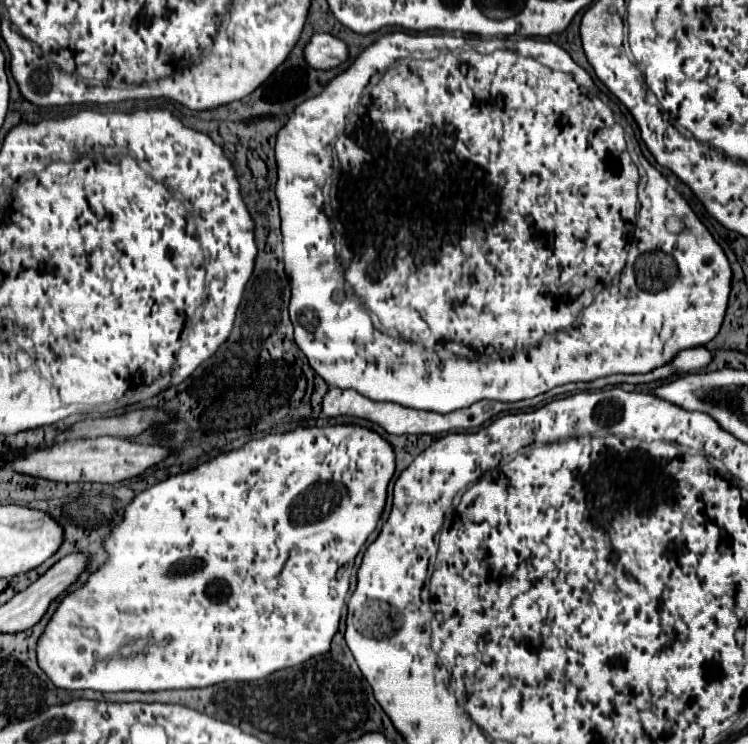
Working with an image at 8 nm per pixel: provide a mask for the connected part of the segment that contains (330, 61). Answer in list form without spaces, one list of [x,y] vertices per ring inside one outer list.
[[[314,34],[304,54],[310,66],[326,70],[326,68],[336,68],[348,60],[348,46],[336,36]]]

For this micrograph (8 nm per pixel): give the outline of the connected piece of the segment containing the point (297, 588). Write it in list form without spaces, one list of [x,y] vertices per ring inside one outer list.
[[[326,426],[326,428],[298,428],[288,434],[266,436],[252,440],[240,450],[222,454],[190,472],[158,482],[150,490],[144,490],[126,508],[124,520],[112,530],[104,542],[110,552],[110,562],[98,572],[90,574],[84,588],[70,592],[54,612],[44,634],[38,640],[38,664],[58,688],[68,690],[100,690],[100,692],[156,692],[156,690],[186,690],[206,688],[218,682],[246,682],[262,680],[276,670],[296,666],[312,656],[330,650],[330,642],[338,632],[340,612],[350,588],[350,572],[354,558],[364,546],[370,532],[376,528],[378,518],[386,504],[386,488],[394,474],[394,448],[376,432],[362,426]]]

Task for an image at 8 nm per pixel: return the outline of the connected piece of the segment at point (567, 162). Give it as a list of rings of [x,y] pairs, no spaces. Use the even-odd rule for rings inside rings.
[[[392,32],[392,34],[384,34],[384,36],[382,36],[382,38],[380,38],[380,40],[378,40],[378,42],[374,42],[374,44],[372,44],[372,46],[368,46],[368,48],[366,48],[366,50],[364,50],[364,52],[362,52],[362,54],[360,54],[360,56],[358,56],[358,58],[356,58],[356,62],[354,62],[354,64],[352,64],[352,66],[350,66],[350,68],[348,68],[348,70],[344,70],[344,72],[342,72],[342,74],[340,74],[340,76],[336,76],[336,78],[334,78],[334,80],[332,80],[332,82],[330,82],[330,84],[328,84],[328,86],[326,86],[326,88],[324,88],[324,90],[322,90],[322,92],[320,92],[320,94],[318,94],[318,96],[314,96],[314,98],[308,98],[308,100],[306,100],[306,102],[304,102],[304,104],[300,104],[300,106],[298,106],[298,108],[296,108],[296,112],[294,112],[294,116],[292,116],[292,118],[290,118],[290,120],[288,120],[288,124],[286,124],[286,126],[284,126],[284,128],[282,128],[282,130],[280,130],[280,132],[278,132],[278,138],[276,138],[276,162],[278,162],[278,182],[276,182],[276,187],[275,187],[275,193],[276,193],[276,196],[278,196],[278,202],[280,202],[280,216],[282,216],[282,236],[284,236],[284,264],[286,264],[286,274],[288,274],[288,276],[290,276],[290,286],[292,286],[292,300],[290,300],[290,318],[292,318],[292,324],[294,324],[294,340],[296,340],[296,344],[298,344],[298,346],[300,346],[300,350],[302,350],[302,352],[304,352],[304,354],[306,354],[306,358],[308,358],[308,362],[310,362],[310,366],[312,366],[312,368],[314,368],[314,370],[316,370],[316,372],[318,372],[318,374],[320,374],[320,376],[322,376],[322,378],[324,378],[324,380],[326,380],[326,382],[328,382],[328,384],[330,384],[330,386],[338,386],[338,388],[354,388],[354,390],[358,390],[358,392],[360,392],[360,394],[362,394],[362,396],[366,396],[366,398],[370,398],[370,400],[376,400],[376,402],[394,402],[394,404],[402,404],[402,406],[406,406],[406,408],[416,408],[416,410],[432,410],[432,412],[440,412],[440,414],[446,414],[446,412],[454,412],[454,410],[460,410],[460,408],[466,408],[466,406],[472,406],[472,404],[474,404],[474,402],[472,402],[472,400],[476,400],[476,402],[480,402],[480,400],[484,400],[484,398],[490,398],[490,400],[500,400],[500,402],[516,402],[516,400],[526,400],[526,398],[534,398],[534,396],[538,396],[538,394],[542,394],[542,392],[548,392],[548,390],[550,390],[550,388],[556,388],[556,386],[562,386],[562,384],[568,384],[568,382],[588,382],[588,380],[596,380],[596,378],[602,378],[602,376],[610,376],[610,374],[644,374],[644,372],[650,372],[650,370],[654,370],[654,368],[658,368],[658,366],[664,366],[664,364],[668,364],[668,362],[670,362],[670,360],[672,360],[672,358],[674,358],[674,356],[676,356],[676,354],[678,354],[678,352],[680,352],[680,350],[686,350],[686,348],[694,348],[694,346],[704,346],[704,344],[706,344],[706,342],[710,342],[710,340],[712,340],[712,338],[714,338],[714,336],[716,336],[716,334],[718,334],[718,330],[720,330],[720,326],[722,326],[722,320],[724,320],[724,312],[726,312],[726,304],[728,304],[728,294],[730,294],[730,278],[732,278],[732,270],[730,270],[730,264],[728,264],[728,260],[726,260],[726,254],[724,254],[724,250],[722,250],[722,248],[720,248],[720,244],[718,244],[718,242],[716,242],[716,240],[714,240],[714,238],[712,238],[712,236],[710,236],[710,232],[708,232],[708,230],[706,230],[706,226],[704,226],[704,224],[702,224],[702,222],[700,222],[700,220],[698,220],[698,218],[696,218],[696,214],[694,214],[694,212],[692,212],[692,210],[690,210],[690,206],[688,206],[688,202],[686,202],[686,200],[684,200],[684,198],[682,198],[682,196],[680,196],[680,194],[678,194],[678,192],[676,192],[676,188],[672,188],[672,186],[670,186],[670,184],[668,184],[668,180],[666,180],[666,178],[664,178],[664,176],[662,176],[662,174],[660,174],[660,172],[658,172],[658,170],[656,170],[656,168],[654,168],[654,166],[650,166],[650,164],[648,164],[648,162],[646,162],[646,160],[644,160],[644,158],[642,158],[642,166],[644,166],[644,170],[646,170],[646,174],[648,174],[648,182],[646,182],[646,188],[644,188],[644,194],[642,194],[642,198],[640,198],[640,212],[636,212],[636,184],[638,184],[638,170],[636,170],[636,166],[634,166],[634,164],[632,164],[632,160],[630,160],[630,154],[628,154],[628,150],[626,150],[626,142],[624,142],[624,130],[622,130],[622,126],[620,126],[620,124],[618,124],[618,122],[616,122],[616,120],[614,120],[614,114],[612,114],[612,110],[610,110],[610,108],[608,108],[608,106],[606,106],[606,104],[604,104],[604,102],[602,102],[602,100],[600,100],[600,98],[596,98],[596,96],[594,96],[594,94],[590,94],[590,92],[586,92],[586,90],[584,90],[584,88],[592,88],[592,84],[594,84],[594,82],[592,82],[592,78],[590,78],[590,74],[588,74],[588,72],[586,72],[586,70],[584,70],[584,68],[580,68],[580,66],[578,66],[578,64],[574,64],[574,62],[572,62],[572,58],[570,58],[570,56],[568,56],[568,54],[566,54],[566,52],[564,52],[564,50],[562,50],[562,48],[558,48],[558,46],[554,46],[554,44],[552,44],[552,42],[544,42],[544,40],[534,40],[534,38],[518,38],[518,40],[508,40],[508,38],[502,38],[502,40],[500,40],[500,38],[496,38],[496,40],[492,40],[492,38],[466,38],[466,44],[464,44],[464,48],[476,48],[476,52],[474,52],[474,50],[462,50],[462,52],[450,52],[450,50],[444,50],[444,48],[452,48],[452,36],[448,36],[448,34],[444,34],[444,36],[424,36],[424,34],[416,34],[416,36],[410,36],[410,34],[408,34],[408,32]],[[494,48],[516,48],[516,52],[520,52],[520,56],[518,56],[518,54],[516,54],[516,52],[512,52],[512,50],[496,50],[496,52],[492,52],[492,50],[494,50]],[[428,50],[430,50],[430,52],[432,52],[432,50],[438,50],[438,52],[440,52],[440,54],[438,54],[438,56],[436,56],[436,58],[432,58],[432,60],[414,60],[414,58],[408,58],[408,56],[412,56],[412,54],[414,54],[414,52],[428,52]],[[374,74],[382,74],[382,78],[380,78],[380,82],[378,82],[378,84],[376,84],[376,86],[374,86],[374,88],[372,88],[372,96],[370,96],[370,102],[368,102],[368,106],[366,106],[366,104],[360,104],[360,100],[362,100],[362,92],[364,92],[364,88],[366,88],[366,86],[368,86],[368,84],[370,84],[370,80],[372,80],[372,76],[374,76]],[[668,216],[678,216],[678,218],[682,218],[682,220],[684,220],[684,224],[686,224],[686,230],[682,230],[682,232],[680,232],[680,234],[670,234],[670,232],[668,232],[668,230],[666,230],[666,218],[668,218]],[[634,218],[636,218],[636,232],[634,232],[634,234],[632,234],[632,240],[630,240],[630,232],[632,232],[632,222],[634,222]],[[332,228],[334,228],[334,230],[336,230],[336,232],[338,232],[338,234],[340,234],[340,238],[342,238],[342,240],[340,240],[340,242],[342,242],[342,252],[340,252],[340,256],[336,256],[336,232],[332,232]],[[442,344],[444,344],[444,346],[446,346],[446,348],[448,348],[448,350],[450,350],[450,354],[452,354],[452,356],[458,356],[458,360],[446,360],[446,356],[440,356],[440,354],[442,354],[442,352],[444,352],[444,350],[446,350],[446,348],[442,348]]]

